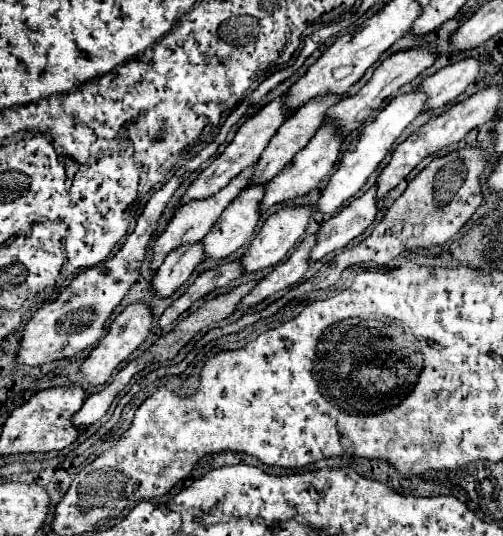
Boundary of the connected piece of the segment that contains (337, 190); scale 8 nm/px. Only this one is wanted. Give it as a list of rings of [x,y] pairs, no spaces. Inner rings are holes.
[[[418,87],[412,93],[404,93],[394,97],[378,115],[372,123],[368,123],[362,133],[360,139],[352,141],[350,147],[346,149],[338,171],[330,177],[328,187],[322,191],[320,199],[318,199],[318,209],[322,213],[334,213],[336,209],[340,209],[350,197],[354,197],[358,193],[358,189],[368,181],[368,177],[374,173],[374,169],[382,163],[382,159],[386,157],[386,153],[390,151],[390,147],[394,145],[394,141],[400,137],[400,133],[424,111],[428,101],[428,95]]]

